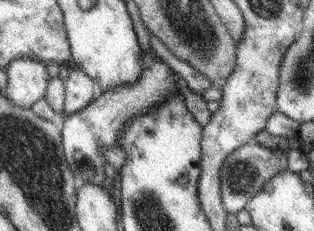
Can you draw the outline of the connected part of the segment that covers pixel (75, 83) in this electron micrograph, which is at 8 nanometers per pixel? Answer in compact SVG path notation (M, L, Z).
M69 66L69 74L67 78L63 78L63 86L65 86L65 102L63 102L65 116L83 110L97 96L95 82L75 66Z

